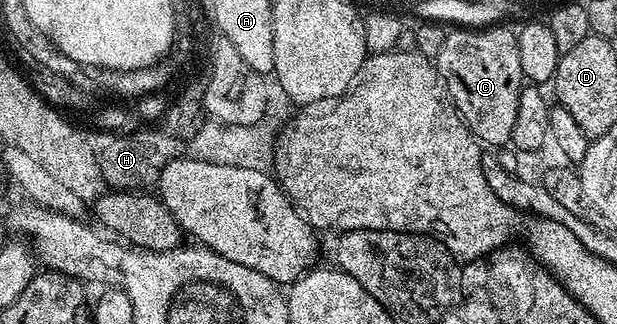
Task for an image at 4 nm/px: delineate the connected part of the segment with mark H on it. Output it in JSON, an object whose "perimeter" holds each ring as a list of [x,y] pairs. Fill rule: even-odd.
{"perimeter":[[[147,126],[133,133],[100,131],[95,137],[90,137],[89,143],[95,150],[101,178],[107,183],[108,189],[116,192],[147,192],[154,189],[165,166],[184,155],[184,141],[167,132],[158,132],[155,128],[158,127]]]}

